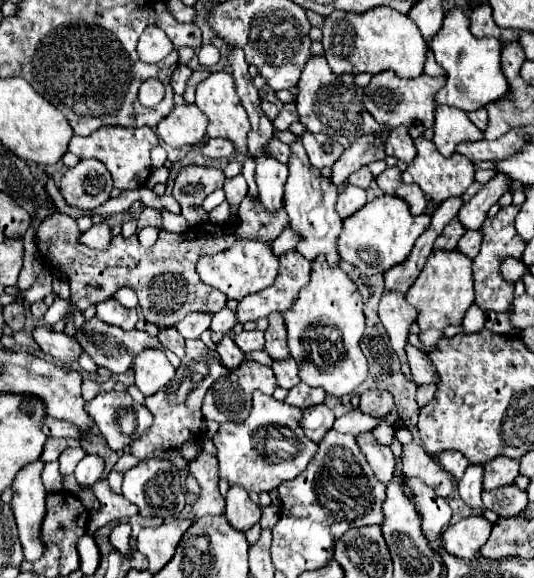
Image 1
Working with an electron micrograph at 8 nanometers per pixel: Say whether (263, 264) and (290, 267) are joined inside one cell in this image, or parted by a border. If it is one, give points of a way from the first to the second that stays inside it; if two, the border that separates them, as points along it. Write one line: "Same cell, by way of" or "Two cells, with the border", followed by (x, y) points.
Two cells, with the border (239, 301), (245, 298), (245, 296), (263, 291), (265, 288), (271, 287), (271, 284), (274, 284), (275, 278), (279, 273), (280, 262), (278, 257)

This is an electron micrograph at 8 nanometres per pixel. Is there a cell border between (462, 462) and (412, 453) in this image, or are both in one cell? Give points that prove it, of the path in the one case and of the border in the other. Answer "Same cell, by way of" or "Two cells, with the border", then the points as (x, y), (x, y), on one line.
Two cells, with the border (435, 456), (439, 464), (447, 472), (455, 476), (457, 482)

